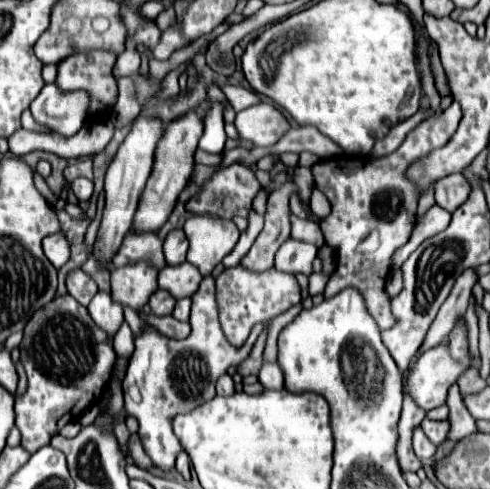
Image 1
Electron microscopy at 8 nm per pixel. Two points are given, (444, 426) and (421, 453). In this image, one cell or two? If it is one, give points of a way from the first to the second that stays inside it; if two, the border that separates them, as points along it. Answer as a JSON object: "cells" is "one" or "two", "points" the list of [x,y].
{"cells":"two","points":[[421,426],[423,432],[429,437],[431,444],[433,444],[433,446],[435,447]]}

